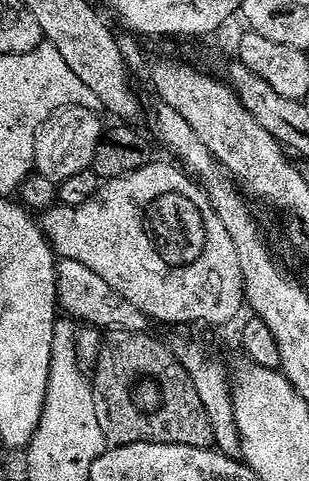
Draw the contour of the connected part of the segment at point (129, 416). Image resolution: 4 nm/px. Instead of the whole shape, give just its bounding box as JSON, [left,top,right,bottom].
[92,330,214,448]

